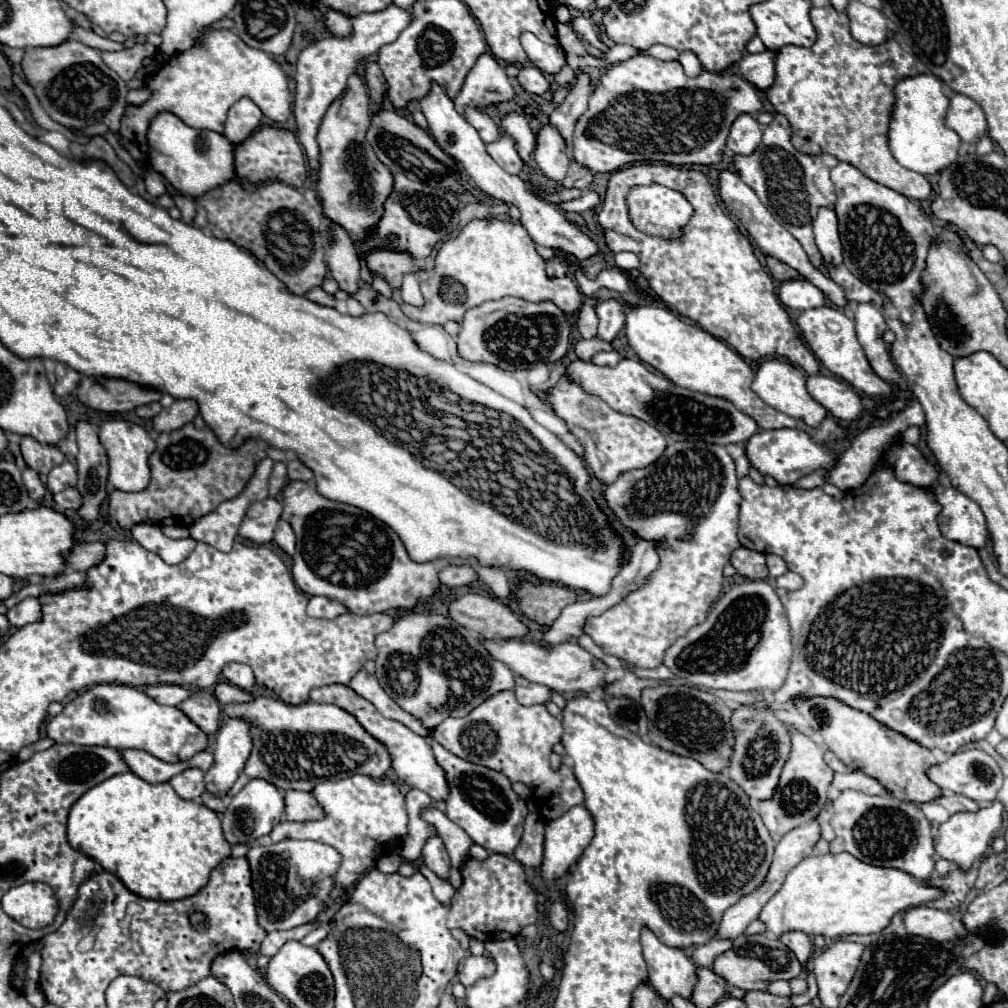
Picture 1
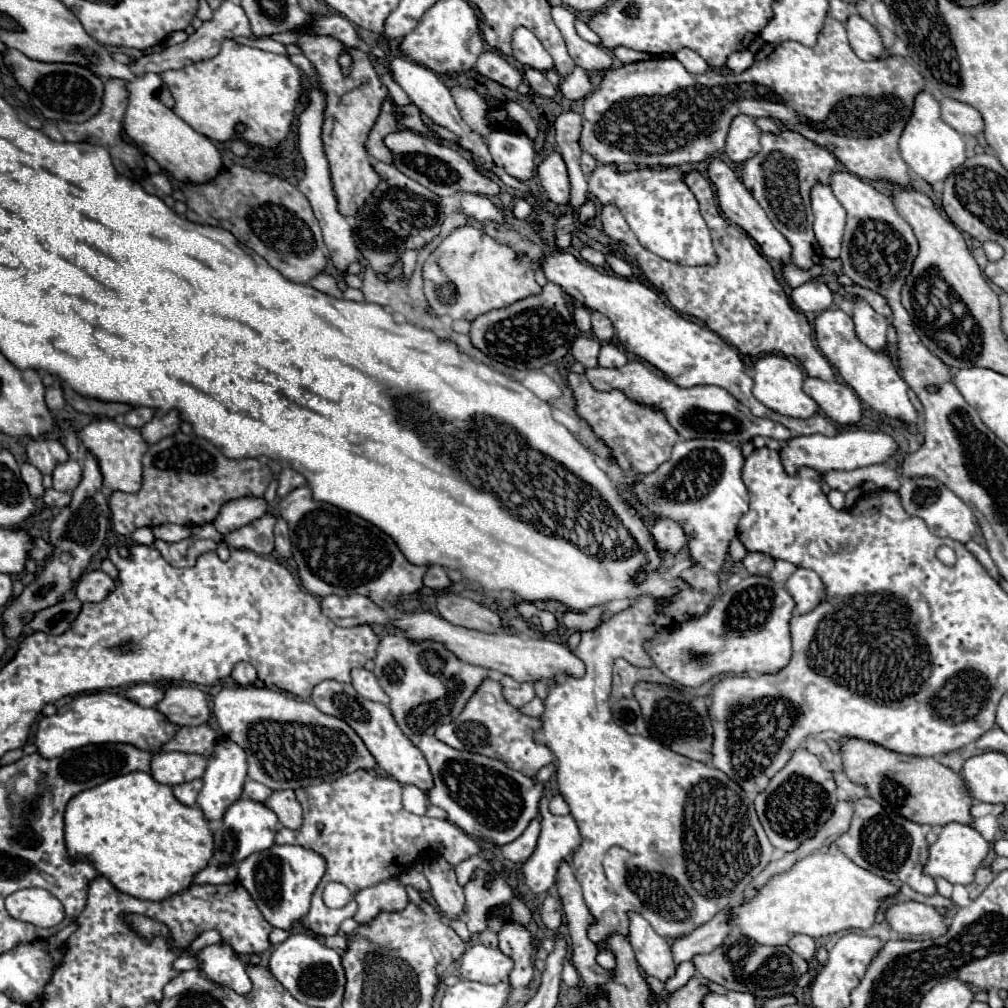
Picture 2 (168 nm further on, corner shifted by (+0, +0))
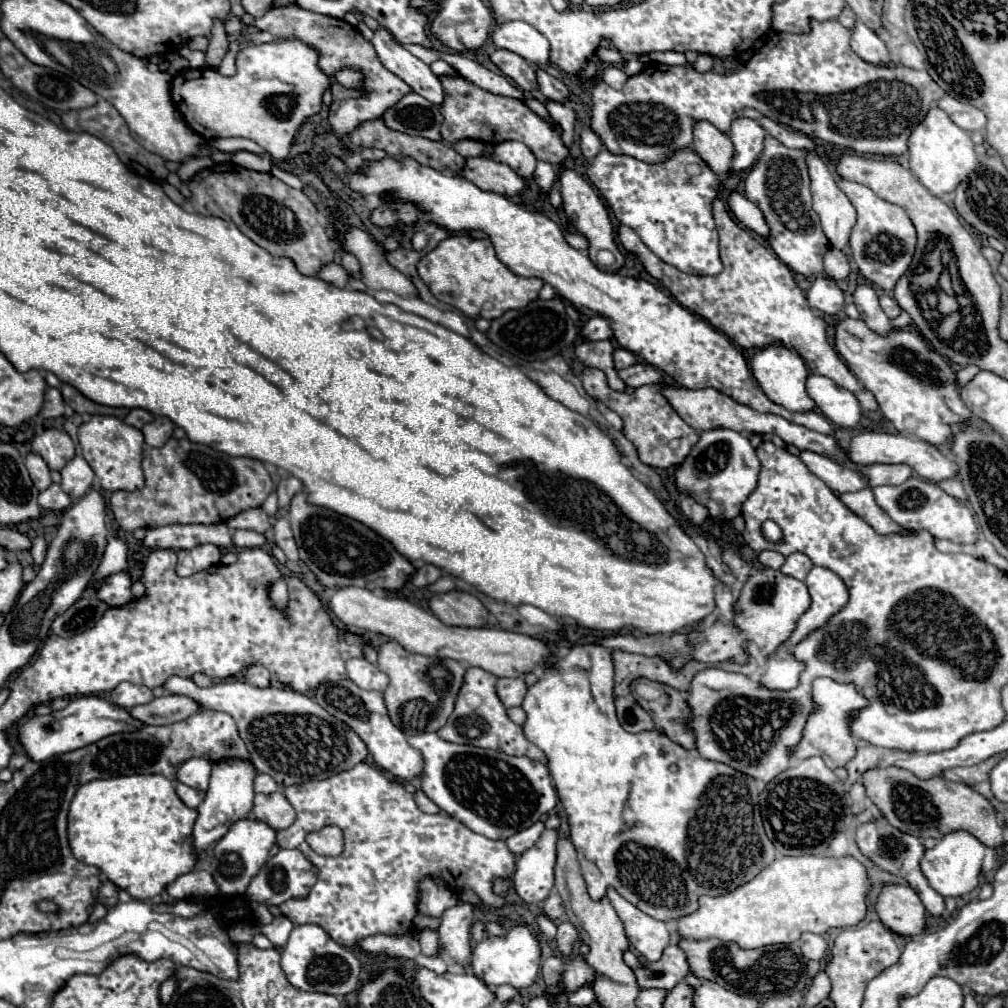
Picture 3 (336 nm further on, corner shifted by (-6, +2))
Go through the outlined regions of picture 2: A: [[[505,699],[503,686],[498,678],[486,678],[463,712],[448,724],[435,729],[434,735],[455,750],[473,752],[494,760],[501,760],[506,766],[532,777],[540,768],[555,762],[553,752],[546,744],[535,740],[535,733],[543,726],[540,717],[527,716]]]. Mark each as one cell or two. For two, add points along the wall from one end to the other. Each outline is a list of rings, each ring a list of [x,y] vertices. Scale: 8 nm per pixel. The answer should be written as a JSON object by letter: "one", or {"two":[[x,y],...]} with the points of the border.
{"A":"one"}

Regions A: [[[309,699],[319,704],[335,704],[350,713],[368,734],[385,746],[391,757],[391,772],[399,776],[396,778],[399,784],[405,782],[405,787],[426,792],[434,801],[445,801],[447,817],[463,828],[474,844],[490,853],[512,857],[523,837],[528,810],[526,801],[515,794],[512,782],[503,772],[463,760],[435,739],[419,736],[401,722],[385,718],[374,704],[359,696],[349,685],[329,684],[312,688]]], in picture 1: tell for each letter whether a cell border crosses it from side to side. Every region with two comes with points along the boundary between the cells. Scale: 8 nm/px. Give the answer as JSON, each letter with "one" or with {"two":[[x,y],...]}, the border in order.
{"A":{"two":[[430,740],[429,744],[434,759],[442,769],[448,787],[448,793],[443,800]]}}

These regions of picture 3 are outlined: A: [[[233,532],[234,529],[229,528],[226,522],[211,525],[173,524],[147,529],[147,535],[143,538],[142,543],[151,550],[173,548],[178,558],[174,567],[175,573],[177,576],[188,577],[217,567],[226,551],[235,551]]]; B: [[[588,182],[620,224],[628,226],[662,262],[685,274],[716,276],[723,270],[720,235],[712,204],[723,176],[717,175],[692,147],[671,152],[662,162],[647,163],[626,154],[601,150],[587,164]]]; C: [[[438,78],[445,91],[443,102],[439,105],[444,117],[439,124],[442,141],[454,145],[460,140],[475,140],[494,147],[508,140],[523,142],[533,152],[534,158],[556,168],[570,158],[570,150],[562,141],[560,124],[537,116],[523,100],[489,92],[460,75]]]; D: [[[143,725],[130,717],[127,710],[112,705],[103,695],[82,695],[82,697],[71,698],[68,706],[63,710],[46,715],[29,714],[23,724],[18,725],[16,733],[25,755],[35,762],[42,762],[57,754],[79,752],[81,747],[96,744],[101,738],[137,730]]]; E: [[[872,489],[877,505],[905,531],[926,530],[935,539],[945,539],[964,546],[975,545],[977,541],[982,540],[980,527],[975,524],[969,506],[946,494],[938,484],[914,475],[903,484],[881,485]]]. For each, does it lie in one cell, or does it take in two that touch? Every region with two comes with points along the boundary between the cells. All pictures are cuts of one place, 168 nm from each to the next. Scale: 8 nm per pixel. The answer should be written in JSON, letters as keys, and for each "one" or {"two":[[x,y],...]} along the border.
{"A":{"two":[[176,551],[180,548],[191,548],[201,544],[218,545],[225,551]]},"B":"one","C":"one","D":"one","E":"one"}

